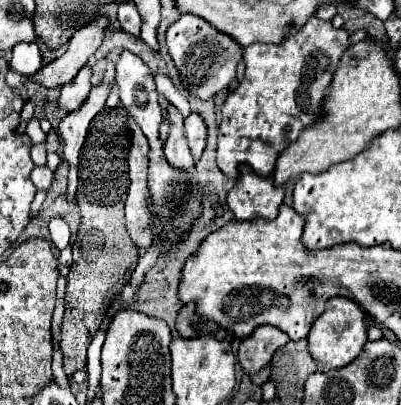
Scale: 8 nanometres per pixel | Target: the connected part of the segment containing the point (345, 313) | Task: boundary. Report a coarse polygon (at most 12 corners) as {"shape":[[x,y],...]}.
{"shape":[[333,297],[313,323],[319,371],[349,365],[367,341],[365,313]]}

